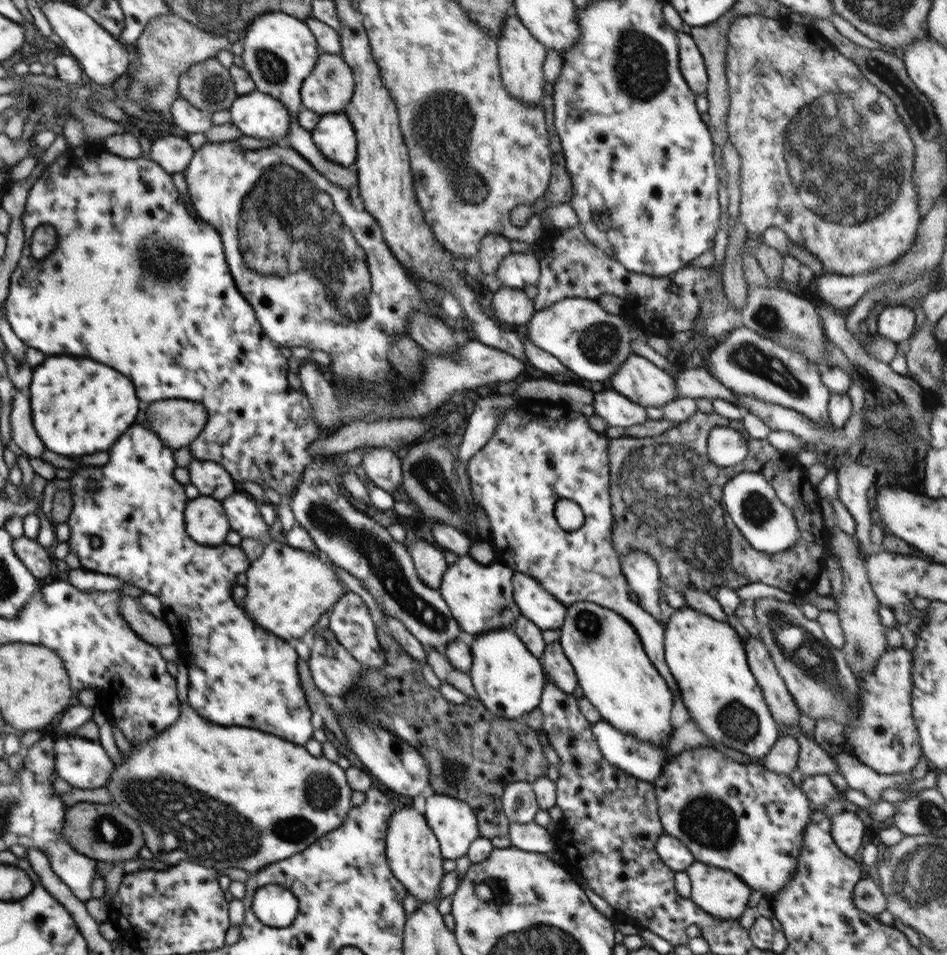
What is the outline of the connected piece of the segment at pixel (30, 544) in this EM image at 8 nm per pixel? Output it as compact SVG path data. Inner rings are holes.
M22 535L13 539L13 549L24 566L38 579L45 578L52 568L50 555L35 539Z

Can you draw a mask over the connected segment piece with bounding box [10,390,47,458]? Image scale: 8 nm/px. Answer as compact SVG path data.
M18 390L12 403L10 419L12 440L32 458L41 458L47 449L33 425L29 398Z

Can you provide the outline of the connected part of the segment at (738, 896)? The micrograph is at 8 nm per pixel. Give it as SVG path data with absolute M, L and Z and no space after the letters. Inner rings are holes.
M698 861L685 872L692 884L691 900L704 912L724 920L740 919L752 890L737 874Z

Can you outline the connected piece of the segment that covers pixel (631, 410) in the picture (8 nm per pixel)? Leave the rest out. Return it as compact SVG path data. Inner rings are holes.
M613 388L594 393L593 405L594 414L606 421L608 427L626 428L649 420L645 407L631 402Z

